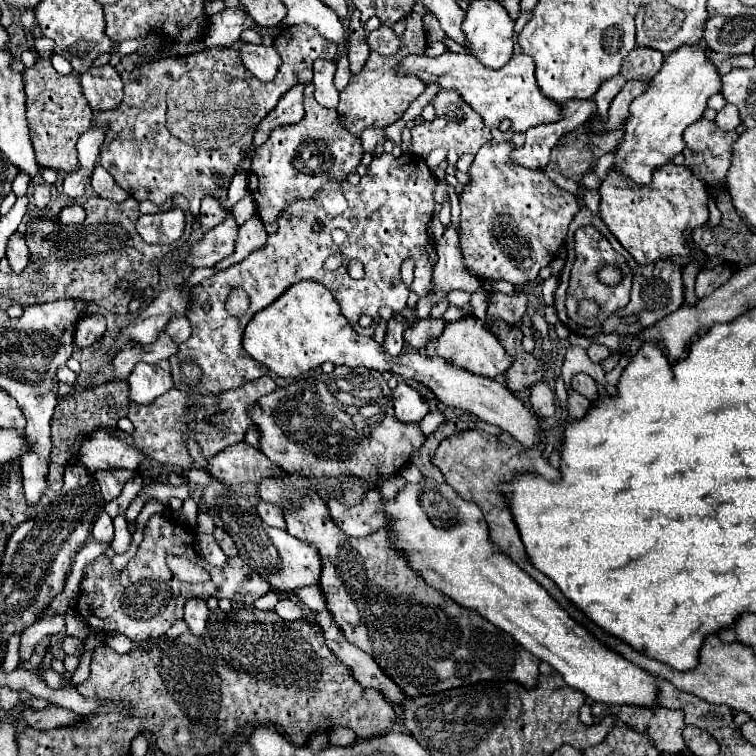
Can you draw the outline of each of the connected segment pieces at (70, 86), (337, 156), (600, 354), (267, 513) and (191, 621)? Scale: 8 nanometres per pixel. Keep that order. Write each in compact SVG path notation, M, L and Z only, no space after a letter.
M39 37L35 41L35 51L39 55L39 61L35 67L23 71L25 79L25 93L27 93L27 123L31 131L33 149L37 155L37 163L41 167L49 167L55 171L75 171L79 167L77 161L77 139L91 129L93 111L89 103L85 101L79 73L59 75L51 65L53 55L53 41L47 37Z
M305 85L305 117L295 125L271 131L267 143L255 151L249 173L249 193L263 223L275 223L281 209L297 197L313 197L325 181L345 181L363 157L361 139L351 135L333 109L321 107L313 97L313 85Z
M593 343L589 349L587 349L587 355L593 363L601 363L605 357L609 357L609 349L605 345L599 345L599 343Z
M259 501L257 503L257 513L259 517L271 525L271 527L279 527L285 529L285 517L283 517L283 509L275 503L267 503L267 501Z
M189 599L185 603L185 621L189 625L189 631L193 635L201 635L205 631L205 623L207 623L207 615L209 615L209 609L205 605L203 599Z

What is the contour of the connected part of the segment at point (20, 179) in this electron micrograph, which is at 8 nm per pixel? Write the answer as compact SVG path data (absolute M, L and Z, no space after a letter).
M19 173L19 175L15 177L15 181L13 181L13 193L15 193L17 197L21 197L21 195L27 193L29 185L31 185L29 175L27 175L27 173Z

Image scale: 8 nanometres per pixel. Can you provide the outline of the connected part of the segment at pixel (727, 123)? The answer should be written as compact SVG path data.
M725 105L717 117L715 117L715 123L721 131L733 131L737 125L739 125L739 113L737 113L737 107L735 105Z

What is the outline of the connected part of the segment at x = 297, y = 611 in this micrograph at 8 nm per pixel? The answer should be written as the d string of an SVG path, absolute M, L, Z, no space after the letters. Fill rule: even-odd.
M281 597L273 611L275 611L281 619L285 619L285 621L295 621L295 619L303 619L303 617L305 617L303 611L301 611L301 607L295 605L295 601L289 599L289 597Z

